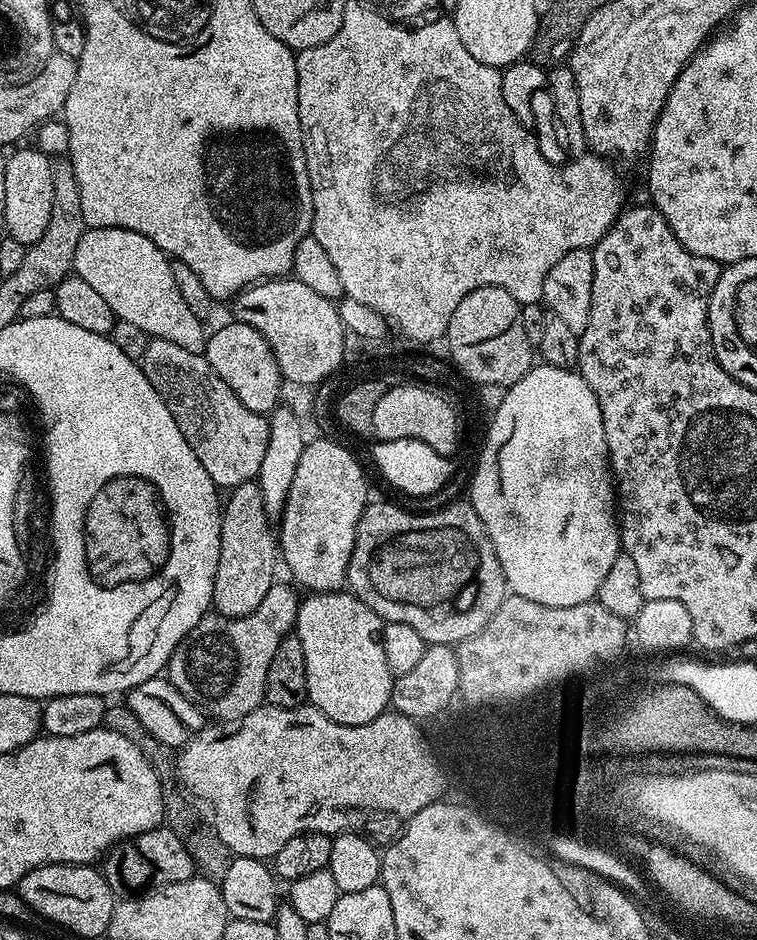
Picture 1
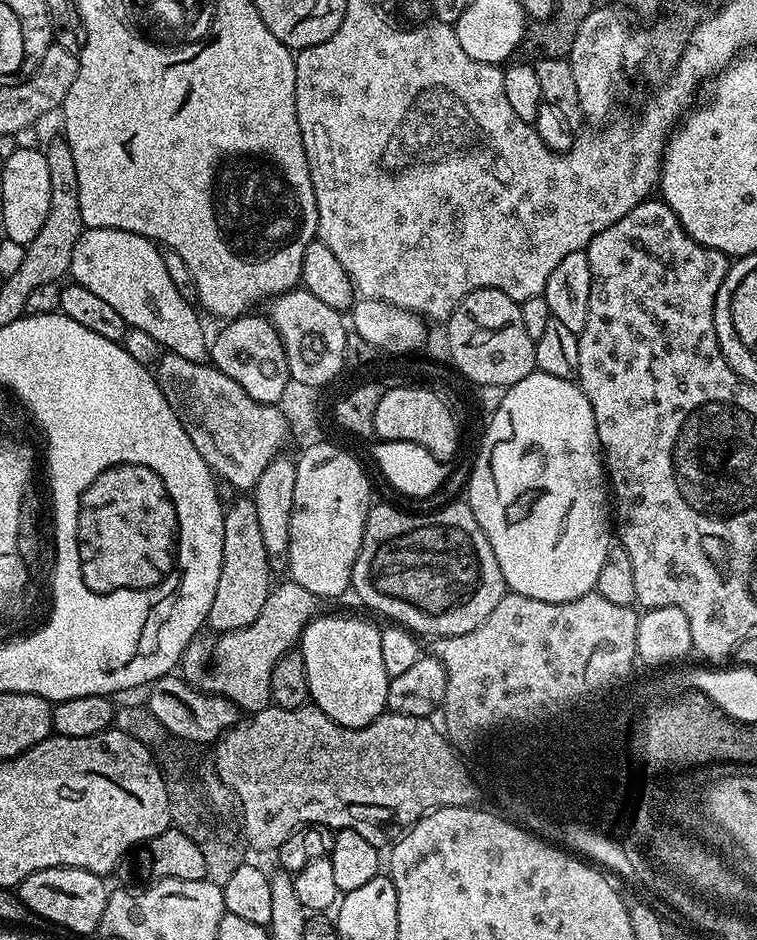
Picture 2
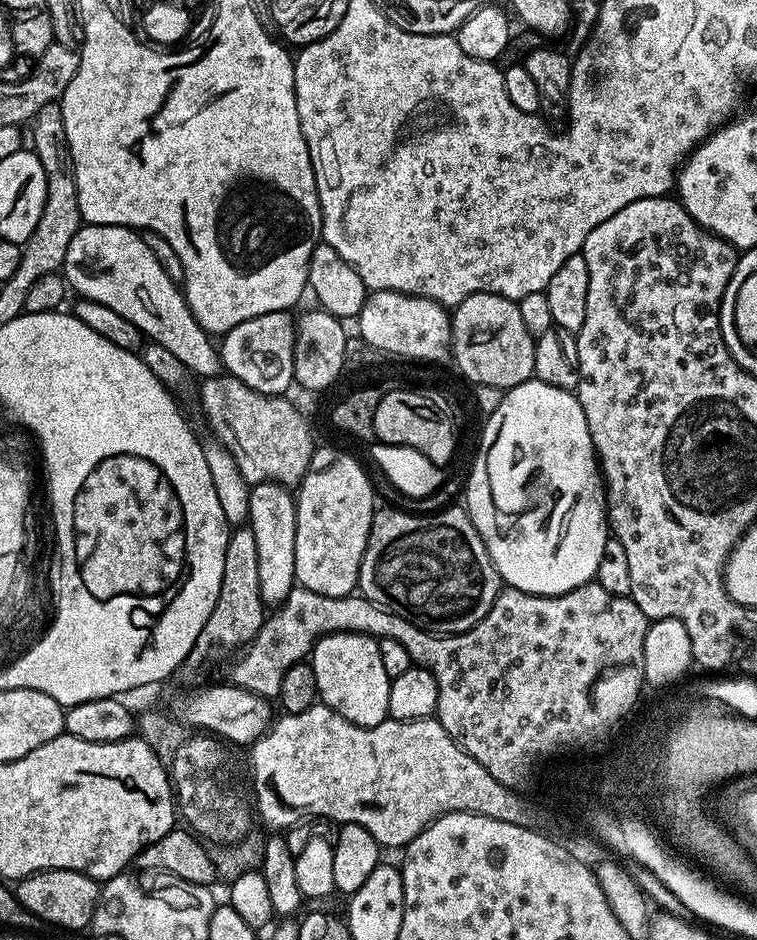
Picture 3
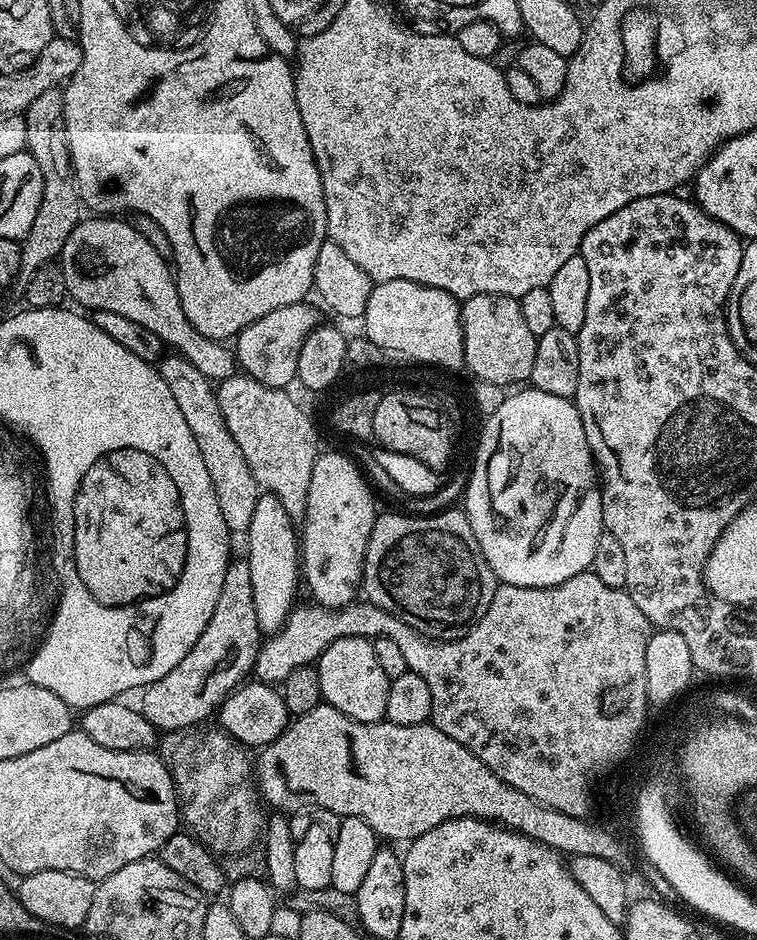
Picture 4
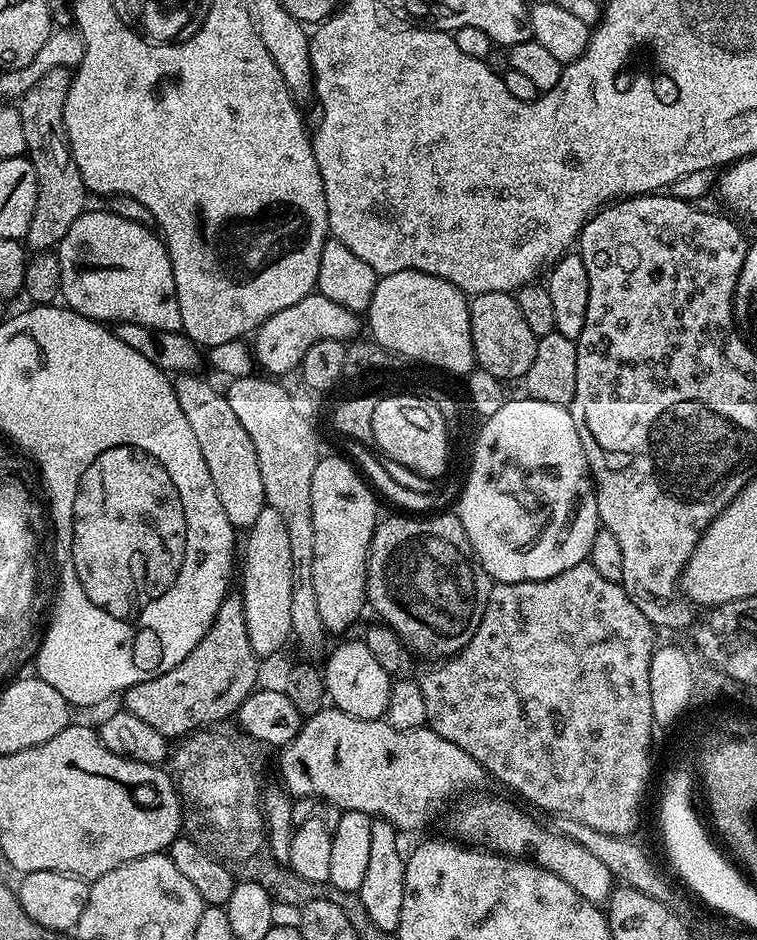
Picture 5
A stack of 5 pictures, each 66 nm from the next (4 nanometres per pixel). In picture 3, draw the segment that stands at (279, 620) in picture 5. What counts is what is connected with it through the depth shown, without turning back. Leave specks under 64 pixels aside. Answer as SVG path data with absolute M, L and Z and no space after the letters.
M267 480L249 487L250 506L247 525L258 545L258 580L265 605L278 606L296 584L294 570L294 530L296 529L296 497L291 487Z

